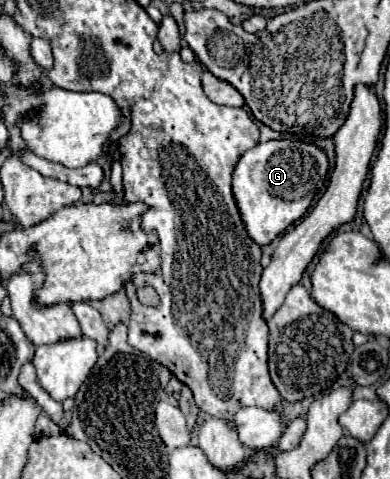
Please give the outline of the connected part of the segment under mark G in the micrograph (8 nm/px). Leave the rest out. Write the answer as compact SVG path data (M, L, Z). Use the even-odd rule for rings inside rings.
M272 139L266 143L258 143L256 147L248 149L236 169L234 169L234 197L242 215L242 221L248 229L248 235L258 243L258 245L268 245L278 233L282 233L286 227L290 227L294 221L298 221L314 201L318 189L324 185L324 177L328 177L328 155L316 147L314 143L308 141L292 141L292 139Z

